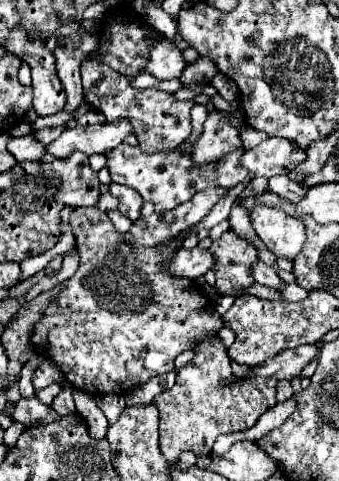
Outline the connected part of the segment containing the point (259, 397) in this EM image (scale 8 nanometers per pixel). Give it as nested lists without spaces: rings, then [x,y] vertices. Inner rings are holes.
[[[218,337],[202,339],[192,351],[194,359],[178,371],[174,387],[152,401],[160,413],[160,451],[168,463],[176,461],[182,451],[208,455],[218,435],[254,427],[258,417],[276,405],[278,379],[254,377],[250,381],[234,381],[226,347]],[[222,381],[228,381],[228,385],[222,385]]]

